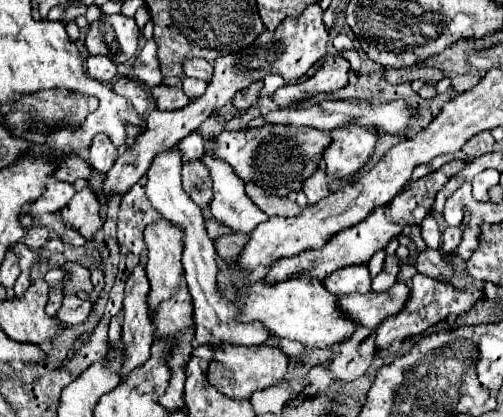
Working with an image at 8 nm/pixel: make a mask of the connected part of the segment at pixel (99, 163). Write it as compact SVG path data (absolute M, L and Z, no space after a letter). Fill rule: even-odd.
M97 134L93 138L93 144L89 148L89 164L93 164L93 168L99 174L109 172L109 168L117 160L117 156L119 156L119 148L113 146L113 142L109 140L109 136Z

